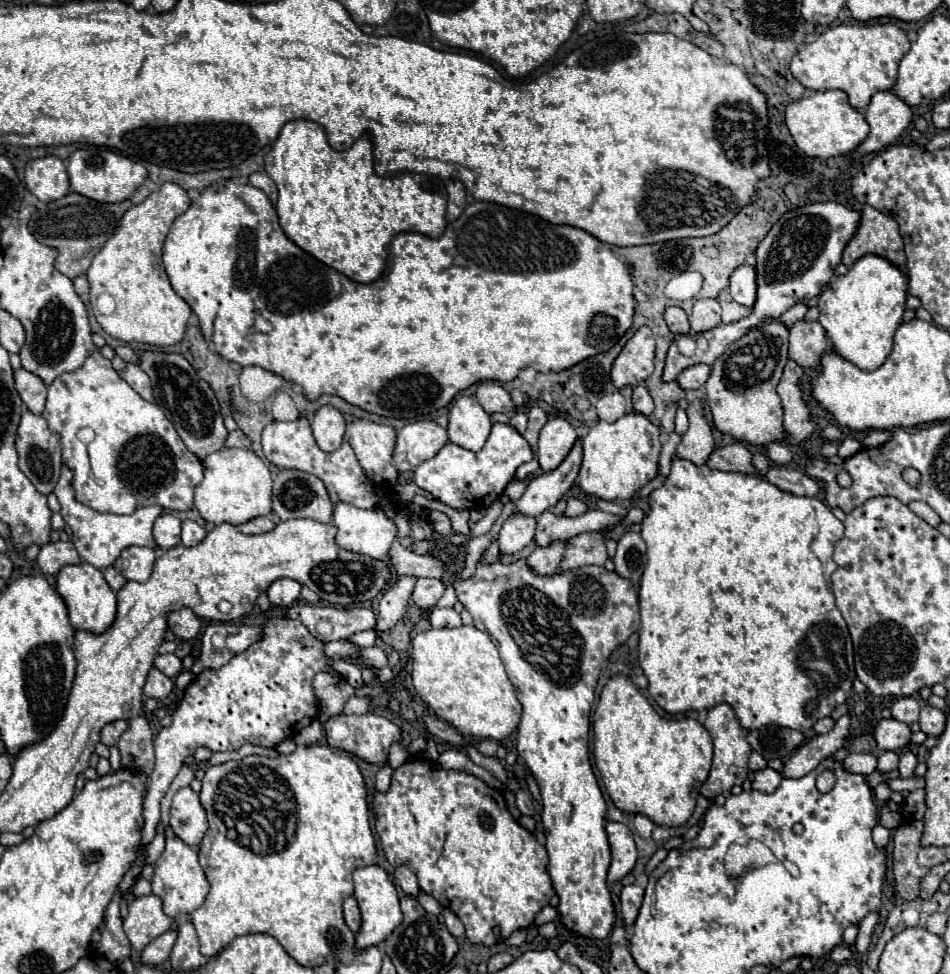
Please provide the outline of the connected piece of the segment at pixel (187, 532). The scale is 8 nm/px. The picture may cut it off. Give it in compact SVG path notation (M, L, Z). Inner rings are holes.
M184 521L182 523L182 535L180 535L182 545L192 547L192 545L200 543L204 539L204 535L206 535L206 531L198 523L194 523L194 521Z

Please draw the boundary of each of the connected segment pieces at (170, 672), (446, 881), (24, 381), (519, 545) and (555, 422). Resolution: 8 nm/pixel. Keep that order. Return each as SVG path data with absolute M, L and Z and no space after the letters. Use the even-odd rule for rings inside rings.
M168 653L168 655L158 655L154 659L154 667L160 669L166 677L176 677L180 671L182 671L182 663L176 655Z
M412 757L410 761L402 763L398 769L394 769L392 773L392 781L390 781L390 789L386 793L380 793L380 791L374 791L374 803L372 803L372 809L374 809L374 817L376 817L376 833L380 837L380 843L382 843L382 849L384 849L384 855L388 859L388 863L392 867L400 867L400 865L408 865L414 875L418 877L418 885L424 893L428 895L434 895L434 899L438 899L438 903L446 909L450 909L454 915L458 915L458 919L464 923L466 927L466 939L470 943L480 943L480 945L494 945L494 943L500 943L504 939L508 939L516 929L526 929L532 925L536 913L550 903L552 895L554 895L554 887L550 883L550 875L548 875L548 855L546 855L546 849L534 839L534 835L524 829L512 815L510 811L506 809L506 801L504 801L504 793L500 789L492 789L488 787L482 779L470 775L470 773L464 773L464 771L454 771L454 769L440 769L436 761L428 761L424 757ZM492 927L500 927L500 937L496 937L492 933Z
M18 369L14 373L14 379L16 379L16 391L22 397L22 401L26 403L26 407L32 413L42 413L44 403L46 403L46 385L44 385L44 381L38 375L34 375L26 369Z
M514 513L506 519L506 523L500 529L498 535L498 543L500 543L500 551L504 553L518 553L522 551L532 539L534 539L534 529L536 529L536 519L522 515L522 513Z
M548 419L546 425L540 429L540 443L538 443L538 461L544 471L556 469L564 457L570 453L576 441L576 429L564 419Z

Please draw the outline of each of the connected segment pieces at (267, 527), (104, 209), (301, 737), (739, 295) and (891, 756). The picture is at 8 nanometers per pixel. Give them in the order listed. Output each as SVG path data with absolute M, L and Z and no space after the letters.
M254 517L250 519L248 523L242 523L238 525L238 531L240 533L246 533L246 535L254 535L254 533L268 533L274 529L274 521L270 517Z
M68 193L62 199L56 199L50 203L38 203L36 207L38 209L30 219L32 235L40 243L54 247L58 251L56 269L60 273L64 273L66 277L74 279L90 267L92 257L104 247L104 243L110 239L110 235L114 235L118 221L126 213L126 209L132 207L132 201L126 199L120 203L98 203L80 193Z
M316 719L294 737L296 745L312 745L312 743L318 743L320 739L322 739L322 725Z
M752 265L738 267L730 277L728 291L734 297L734 301L738 301L740 305L752 307L754 299L756 299L756 271L754 271L754 267Z
M884 751L878 757L878 769L880 771L892 771L898 767L898 759L900 759L900 755L896 751Z

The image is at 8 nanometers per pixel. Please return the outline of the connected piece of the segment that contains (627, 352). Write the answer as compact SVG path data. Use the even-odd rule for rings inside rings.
M648 327L636 331L636 335L624 345L612 365L612 383L622 389L638 385L654 371L654 335Z

